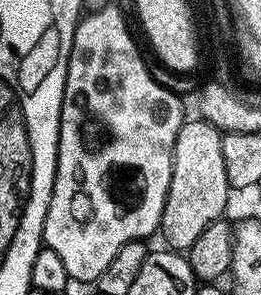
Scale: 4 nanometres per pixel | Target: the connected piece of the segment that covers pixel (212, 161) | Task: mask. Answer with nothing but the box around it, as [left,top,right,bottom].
[160,116,231,252]

